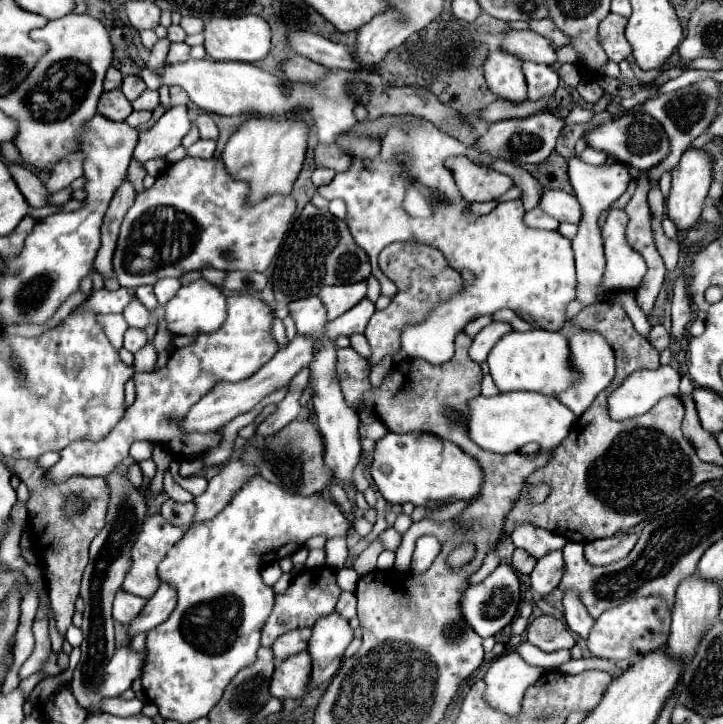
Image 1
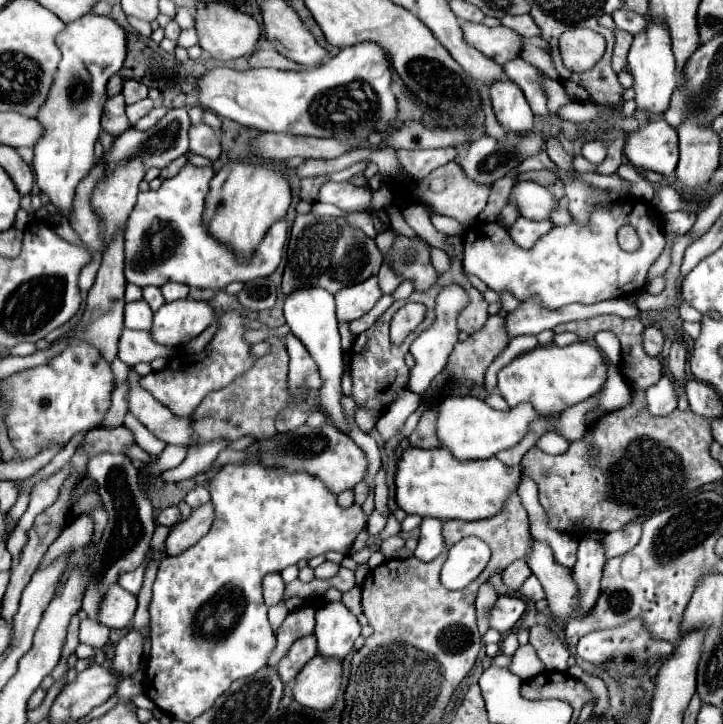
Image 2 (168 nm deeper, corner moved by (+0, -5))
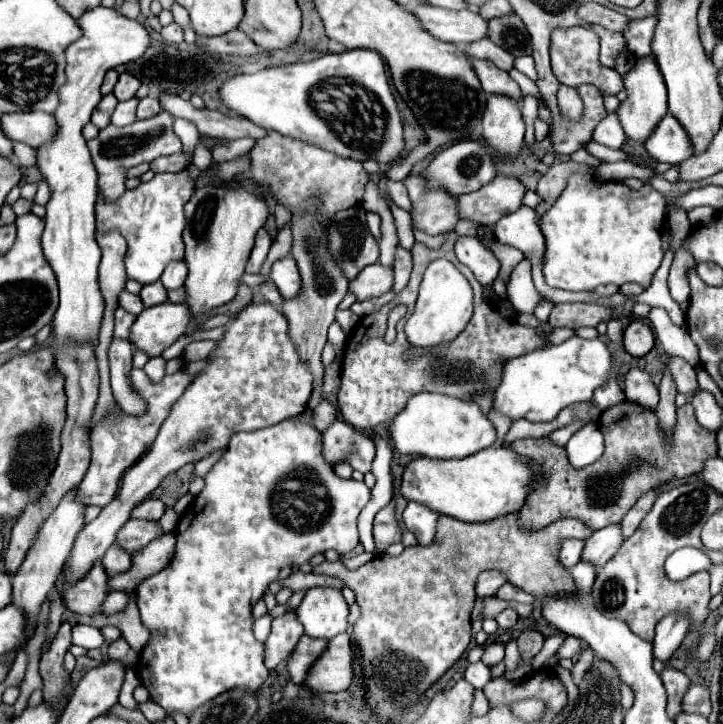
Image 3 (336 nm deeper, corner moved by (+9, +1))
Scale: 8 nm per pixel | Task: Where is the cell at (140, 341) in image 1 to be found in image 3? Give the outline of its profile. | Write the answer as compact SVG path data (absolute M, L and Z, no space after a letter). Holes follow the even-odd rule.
M117 308L115 310L115 332L113 332L113 336L129 340L133 322L135 322L135 316L131 316L129 312L123 312L123 308Z

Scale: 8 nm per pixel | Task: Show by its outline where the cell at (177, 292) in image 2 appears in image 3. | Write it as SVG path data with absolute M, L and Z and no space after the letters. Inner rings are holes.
M175 262L175 264L169 264L161 276L161 282L165 286L165 290L175 290L175 288L181 288L183 282L187 278L187 266L185 262Z

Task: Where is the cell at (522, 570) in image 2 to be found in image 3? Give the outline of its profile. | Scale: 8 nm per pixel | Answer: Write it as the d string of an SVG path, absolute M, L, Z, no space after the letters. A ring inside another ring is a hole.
M485 570L485 572L481 572L479 578L477 578L477 586L475 586L477 596L479 598L493 596L505 582L507 582L507 578L505 578L505 574L501 570Z

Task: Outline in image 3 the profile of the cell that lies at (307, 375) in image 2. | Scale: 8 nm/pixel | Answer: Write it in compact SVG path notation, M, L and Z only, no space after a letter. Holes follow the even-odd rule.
M269 132L267 140L259 140L249 154L253 160L253 170L251 170L253 180L257 180L259 184L267 184L277 196L277 202L289 206L293 212L291 252L303 278L303 292L299 300L285 302L281 306L281 314L287 318L289 338L295 344L301 362L307 364L309 372L313 374L313 392L307 406L315 410L323 394L321 350L327 342L327 328L335 320L335 310L339 302L345 298L349 284L343 272L335 268L335 262L327 252L325 226L331 222L335 212L361 204L369 176L363 170L363 166L351 158L341 158L333 152L305 144L301 140L281 136L277 132Z

